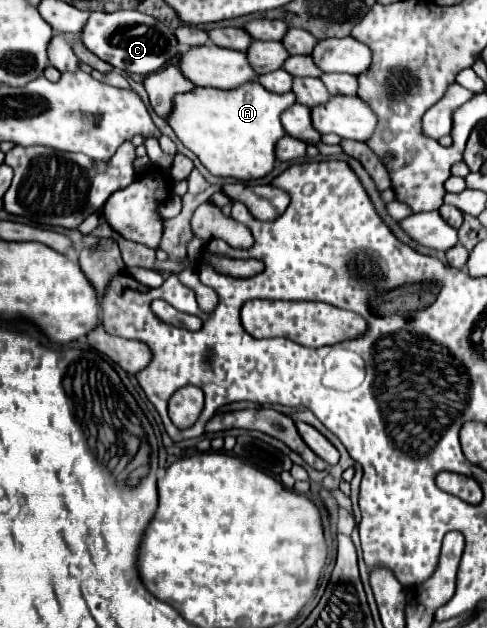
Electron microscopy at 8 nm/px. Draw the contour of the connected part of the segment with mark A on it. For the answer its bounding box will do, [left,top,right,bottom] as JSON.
[168,82,296,180]

